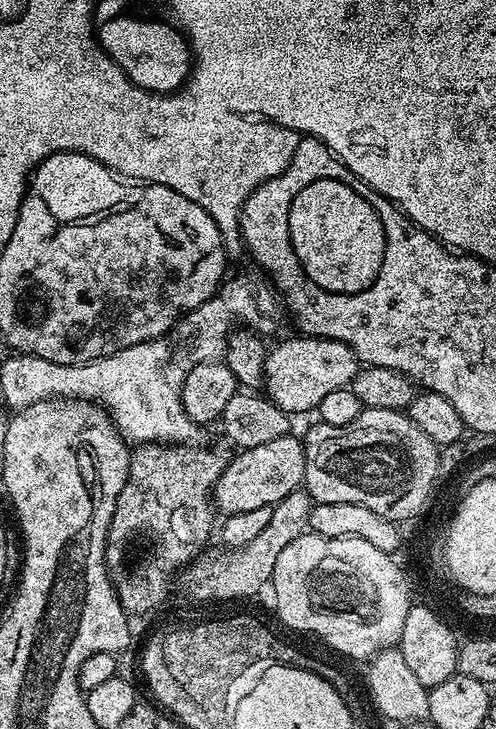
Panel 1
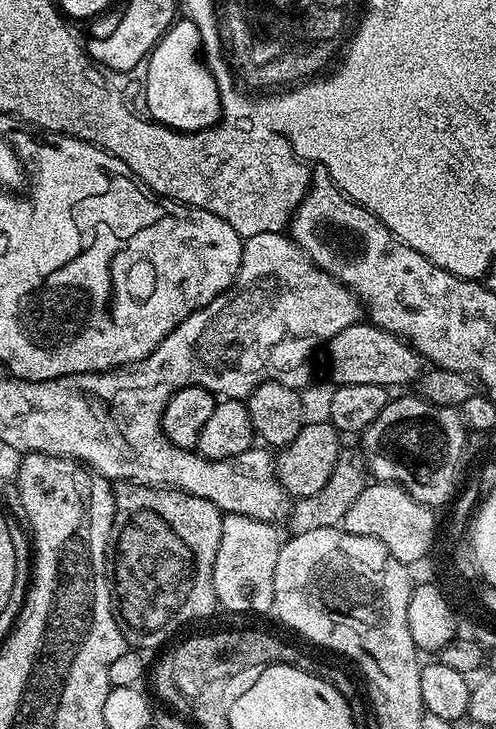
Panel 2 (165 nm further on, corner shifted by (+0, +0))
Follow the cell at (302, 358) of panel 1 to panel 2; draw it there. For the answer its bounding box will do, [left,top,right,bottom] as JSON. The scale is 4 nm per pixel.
[326,322,422,390]

